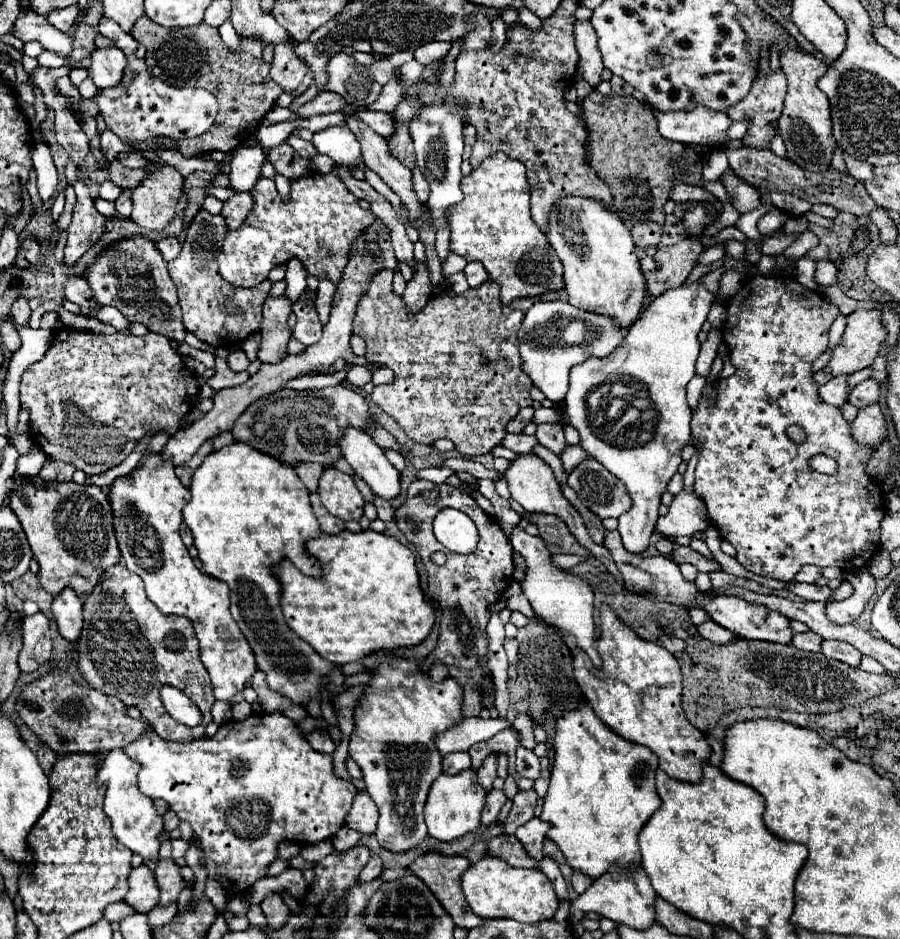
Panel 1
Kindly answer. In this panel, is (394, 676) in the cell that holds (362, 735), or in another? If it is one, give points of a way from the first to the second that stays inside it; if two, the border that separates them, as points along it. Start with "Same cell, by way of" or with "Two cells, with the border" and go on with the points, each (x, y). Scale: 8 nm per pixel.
Same cell, by way of (361, 733)

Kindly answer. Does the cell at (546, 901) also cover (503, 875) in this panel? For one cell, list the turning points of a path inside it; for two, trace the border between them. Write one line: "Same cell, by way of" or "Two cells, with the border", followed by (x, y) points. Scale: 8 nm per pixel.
Same cell, by way of (538, 889)

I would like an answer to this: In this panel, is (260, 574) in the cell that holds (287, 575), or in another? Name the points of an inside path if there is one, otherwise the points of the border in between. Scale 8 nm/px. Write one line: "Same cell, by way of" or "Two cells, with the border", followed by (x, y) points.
Two cells, with the border (315, 576), (302, 573), (290, 559), (282, 559), (282, 561), (271, 568), (273, 576), (276, 576), (280, 582), (279, 603)

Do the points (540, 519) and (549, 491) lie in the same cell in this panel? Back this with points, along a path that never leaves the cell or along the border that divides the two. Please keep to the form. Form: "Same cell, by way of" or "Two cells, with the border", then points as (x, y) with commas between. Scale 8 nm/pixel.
Two cells, with the border (528, 513), (545, 513), (560, 517), (570, 528), (574, 537), (582, 545), (585, 545), (586, 549), (589, 549), (594, 554), (594, 557)

